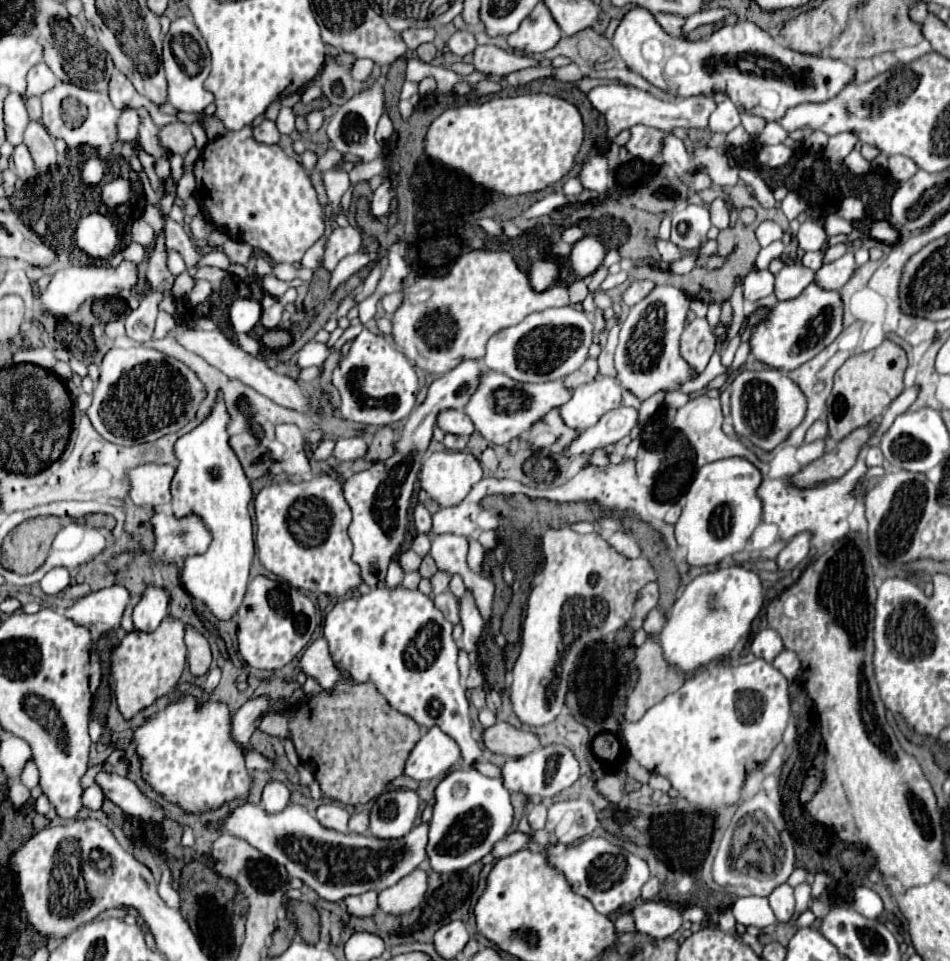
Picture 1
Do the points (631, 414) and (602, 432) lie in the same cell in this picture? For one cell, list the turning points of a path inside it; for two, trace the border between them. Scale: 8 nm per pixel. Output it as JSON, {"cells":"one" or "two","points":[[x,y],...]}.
{"cells":"one","points":[[621,431],[602,435]]}

